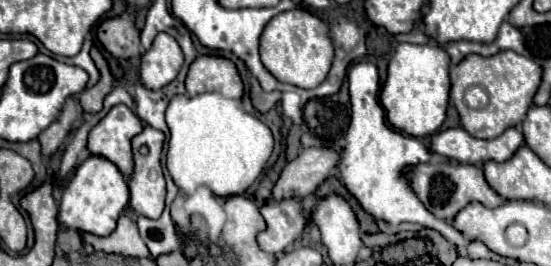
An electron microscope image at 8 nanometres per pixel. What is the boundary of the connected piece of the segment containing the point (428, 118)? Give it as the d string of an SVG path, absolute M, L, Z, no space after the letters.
M398 44L390 64L388 59L378 57L375 60L379 72L380 83L383 85L380 94L380 104L386 110L388 122L416 138L434 134L444 118L448 108L448 92L450 92L450 78L448 78L448 64L450 58L438 44Z

